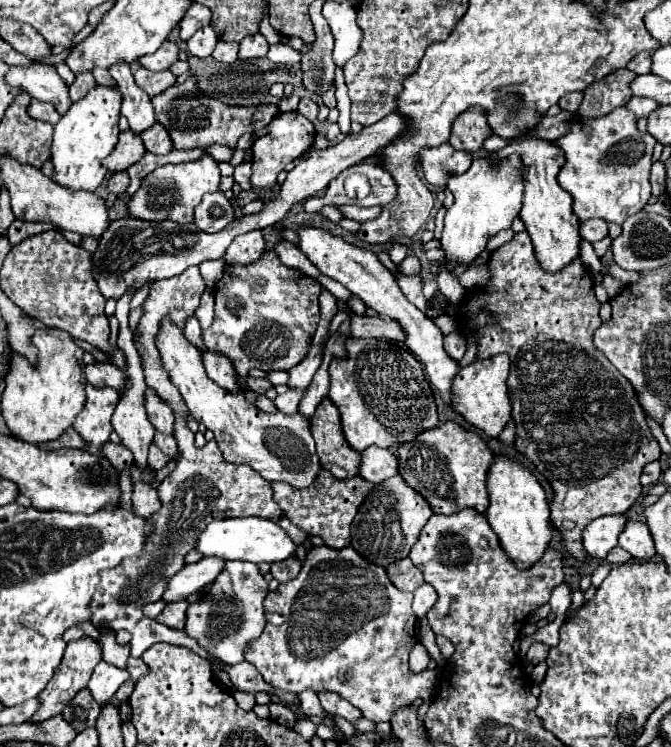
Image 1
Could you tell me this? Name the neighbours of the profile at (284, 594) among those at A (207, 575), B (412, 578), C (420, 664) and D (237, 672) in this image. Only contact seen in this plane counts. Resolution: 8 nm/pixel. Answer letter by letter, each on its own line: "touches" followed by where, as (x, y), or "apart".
A: apart
B: touches (394, 584)
C: touches (408, 661)
D: touches (260, 673)

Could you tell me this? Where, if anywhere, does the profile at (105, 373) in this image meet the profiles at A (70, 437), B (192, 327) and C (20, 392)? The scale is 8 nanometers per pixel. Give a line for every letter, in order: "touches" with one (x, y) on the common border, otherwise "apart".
A: apart
B: apart
C: touches (84, 374)

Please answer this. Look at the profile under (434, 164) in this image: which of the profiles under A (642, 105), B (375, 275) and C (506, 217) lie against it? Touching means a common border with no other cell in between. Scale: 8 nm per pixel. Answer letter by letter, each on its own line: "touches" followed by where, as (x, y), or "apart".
A: apart
B: apart
C: touches (461, 173)

